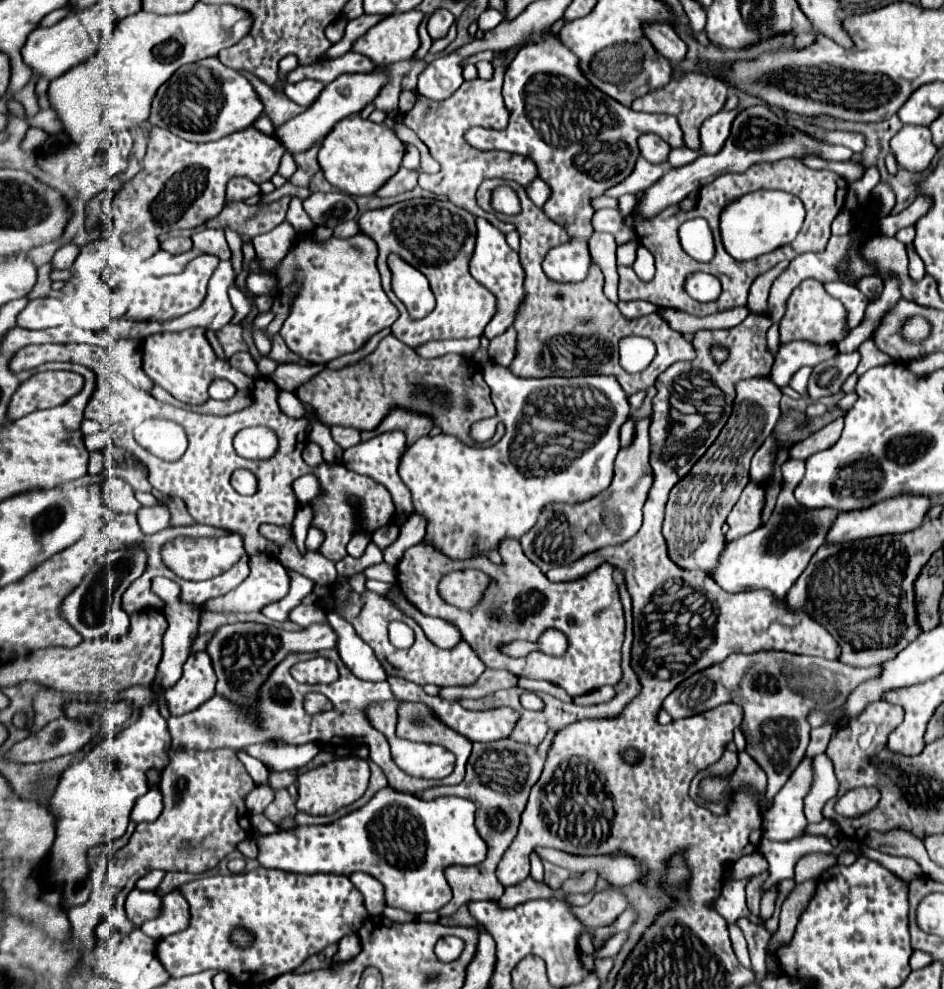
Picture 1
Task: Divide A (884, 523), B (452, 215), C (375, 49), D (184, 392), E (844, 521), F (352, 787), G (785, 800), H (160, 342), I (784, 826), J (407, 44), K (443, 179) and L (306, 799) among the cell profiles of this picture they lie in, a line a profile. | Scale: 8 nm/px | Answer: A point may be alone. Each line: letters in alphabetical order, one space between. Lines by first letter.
A E
B
C J
D H
F L
G I
K

